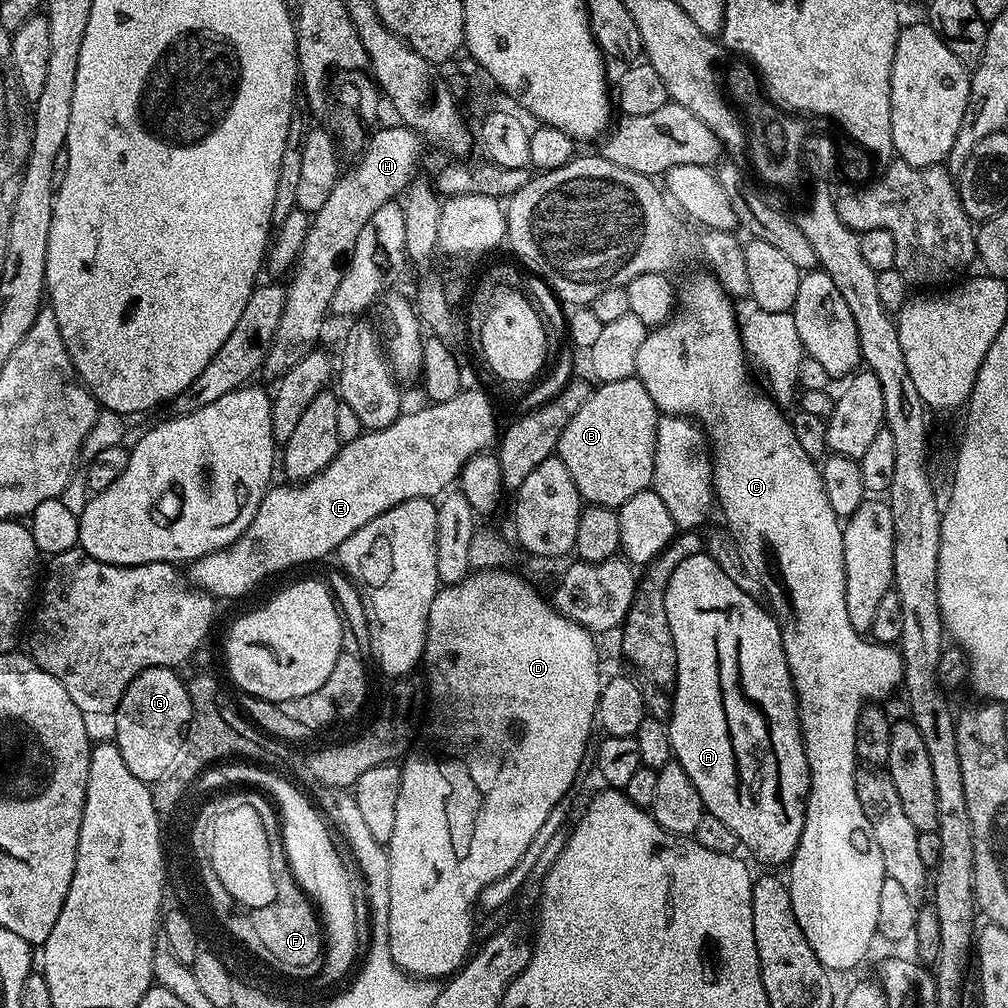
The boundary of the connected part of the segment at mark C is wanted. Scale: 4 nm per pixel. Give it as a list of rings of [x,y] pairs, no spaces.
[[[703,274],[697,280],[692,280],[681,291],[678,296],[678,307],[673,311],[668,323],[651,329],[647,333],[645,341],[638,349],[637,364],[635,370],[636,379],[646,386],[646,394],[654,402],[654,406],[661,413],[669,416],[686,416],[695,418],[702,425],[709,441],[712,454],[712,491],[715,503],[718,505],[718,512],[724,515],[723,527],[734,538],[738,550],[742,550],[744,560],[758,574],[758,578],[764,587],[764,596],[774,613],[777,622],[780,624],[782,642],[786,650],[786,662],[792,675],[792,684],[796,687],[796,707],[800,709],[800,736],[804,739],[804,753],[808,763],[808,798],[804,805],[804,825],[798,846],[794,850],[791,860],[786,865],[786,883],[788,893],[794,906],[794,918],[798,918],[798,926],[802,926],[802,934],[806,934],[806,942],[810,942],[810,950],[822,962],[822,966],[829,970],[835,968],[856,968],[864,960],[864,955],[868,952],[868,947],[872,944],[872,939],[877,939],[876,930],[878,920],[878,893],[882,890],[884,881],[884,867],[882,866],[882,854],[878,851],[878,842],[874,842],[870,822],[866,822],[866,813],[862,810],[862,805],[858,803],[858,790],[856,789],[856,773],[858,771],[858,761],[856,759],[856,747],[854,746],[854,726],[858,724],[858,714],[869,702],[884,702],[888,695],[895,688],[901,687],[904,679],[904,660],[900,657],[899,651],[891,644],[878,644],[863,635],[857,634],[854,626],[850,626],[850,618],[846,615],[846,570],[844,569],[844,529],[841,517],[834,514],[834,509],[830,506],[830,501],[826,499],[826,490],[822,486],[822,478],[817,461],[798,443],[798,438],[794,438],[791,419],[787,415],[783,416],[779,412],[777,401],[773,400],[767,391],[756,389],[754,381],[748,377],[750,373],[750,361],[744,350],[744,340],[740,336],[740,326],[738,323],[738,308],[734,305],[733,297],[728,291],[717,282],[716,277],[711,274]]]

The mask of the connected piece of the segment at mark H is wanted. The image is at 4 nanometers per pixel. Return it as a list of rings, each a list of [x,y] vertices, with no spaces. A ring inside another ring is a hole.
[[[377,127],[376,133],[367,137],[366,143],[359,153],[356,165],[345,171],[330,190],[322,210],[311,217],[311,224],[305,236],[304,248],[291,273],[292,285],[287,285],[284,294],[284,310],[282,319],[275,331],[271,348],[264,359],[265,374],[279,377],[283,372],[292,369],[310,351],[317,347],[317,340],[322,332],[326,314],[332,309],[334,290],[338,290],[338,282],[342,282],[344,270],[354,246],[358,242],[358,234],[362,226],[374,210],[393,203],[405,191],[417,175],[416,167],[420,164],[421,137],[411,128]]]

